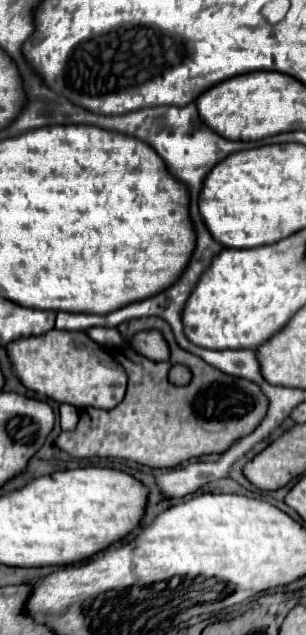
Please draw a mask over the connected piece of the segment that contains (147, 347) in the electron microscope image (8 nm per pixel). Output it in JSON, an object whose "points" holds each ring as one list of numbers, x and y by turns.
{"points":[[156,330,150,332,138,332,130,340,132,348,140,354,144,354,150,360,168,360,168,344,164,342,162,334]]}

